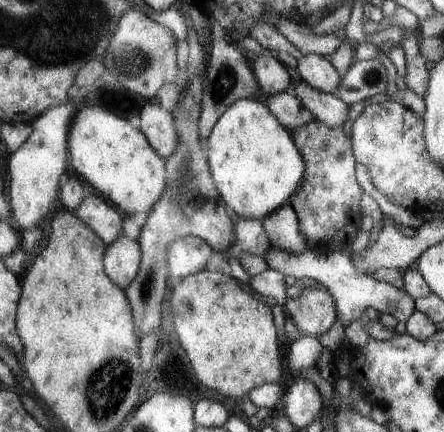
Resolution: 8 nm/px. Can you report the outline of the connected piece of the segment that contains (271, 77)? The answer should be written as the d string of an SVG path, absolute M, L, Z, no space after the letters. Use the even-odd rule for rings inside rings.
M276 53L255 55L251 61L262 91L268 96L292 90L292 75L288 71L288 66L280 61Z

